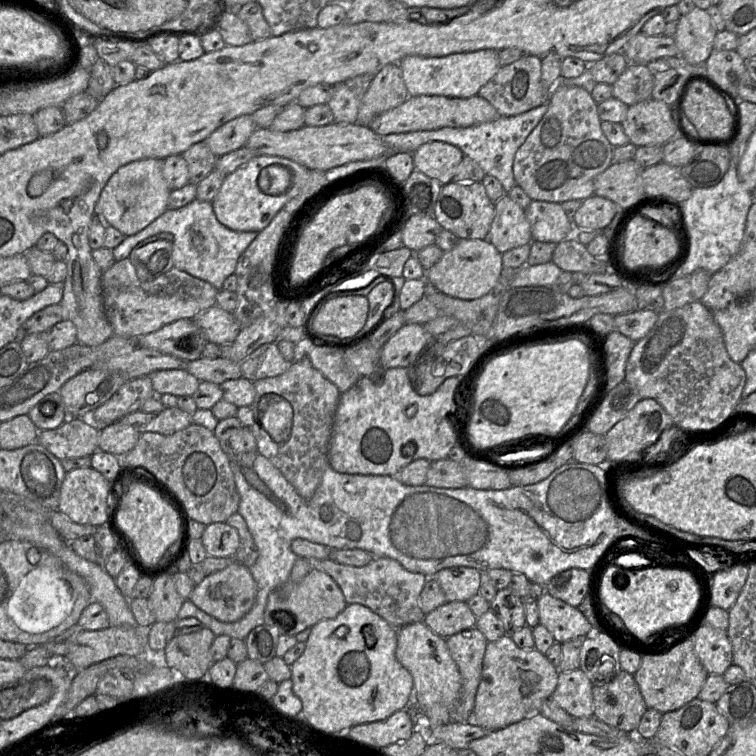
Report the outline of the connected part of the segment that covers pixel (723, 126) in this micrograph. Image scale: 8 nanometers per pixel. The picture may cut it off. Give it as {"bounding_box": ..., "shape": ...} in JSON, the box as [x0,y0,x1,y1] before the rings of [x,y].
{"bounding_box":[683,82,735,139],"shape":[[[705,82],[691,84],[683,107],[701,136],[726,139],[733,134],[735,115],[730,104]]]}

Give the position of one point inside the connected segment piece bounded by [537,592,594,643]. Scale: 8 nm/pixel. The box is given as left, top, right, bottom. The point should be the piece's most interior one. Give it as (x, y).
(565, 622)

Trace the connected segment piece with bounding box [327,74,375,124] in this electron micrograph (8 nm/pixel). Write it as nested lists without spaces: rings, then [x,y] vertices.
[[[363,74],[333,85],[332,96],[328,101],[335,123],[357,122],[358,110],[375,74]]]

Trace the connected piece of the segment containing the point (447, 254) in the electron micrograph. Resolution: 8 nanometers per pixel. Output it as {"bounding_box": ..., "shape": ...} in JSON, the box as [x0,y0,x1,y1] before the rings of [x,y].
{"bounding_box":[425,238,502,300],"shape":[[[459,238],[457,244],[445,251],[441,259],[425,272],[425,280],[438,291],[459,299],[472,300],[490,292],[497,284],[502,273],[502,254],[488,239]]]}

